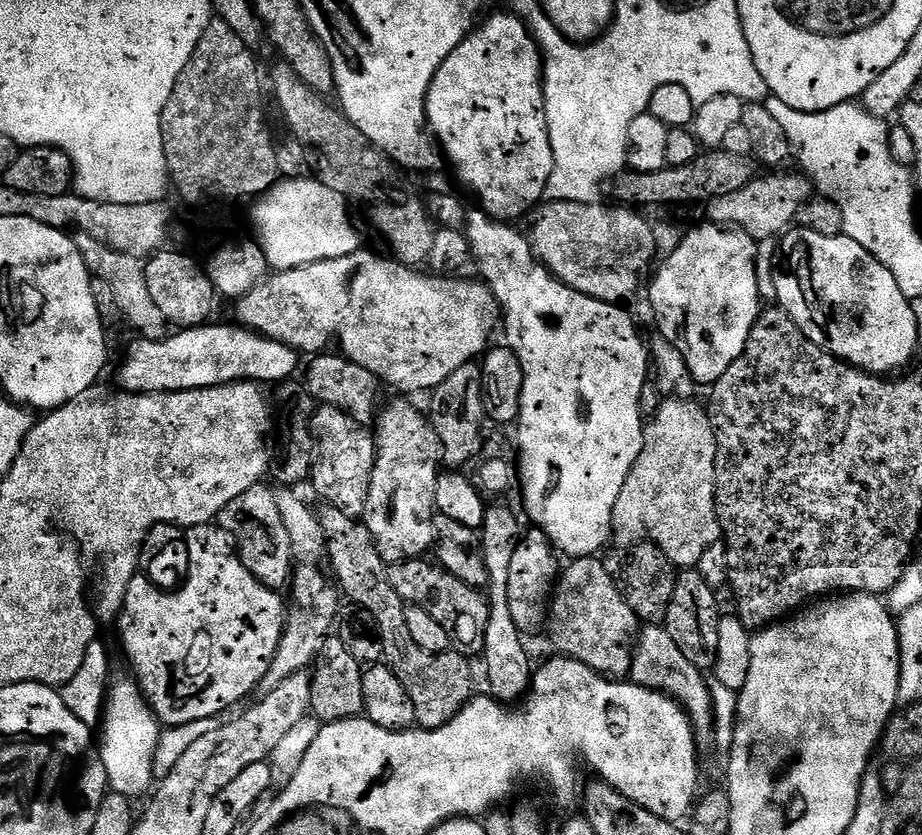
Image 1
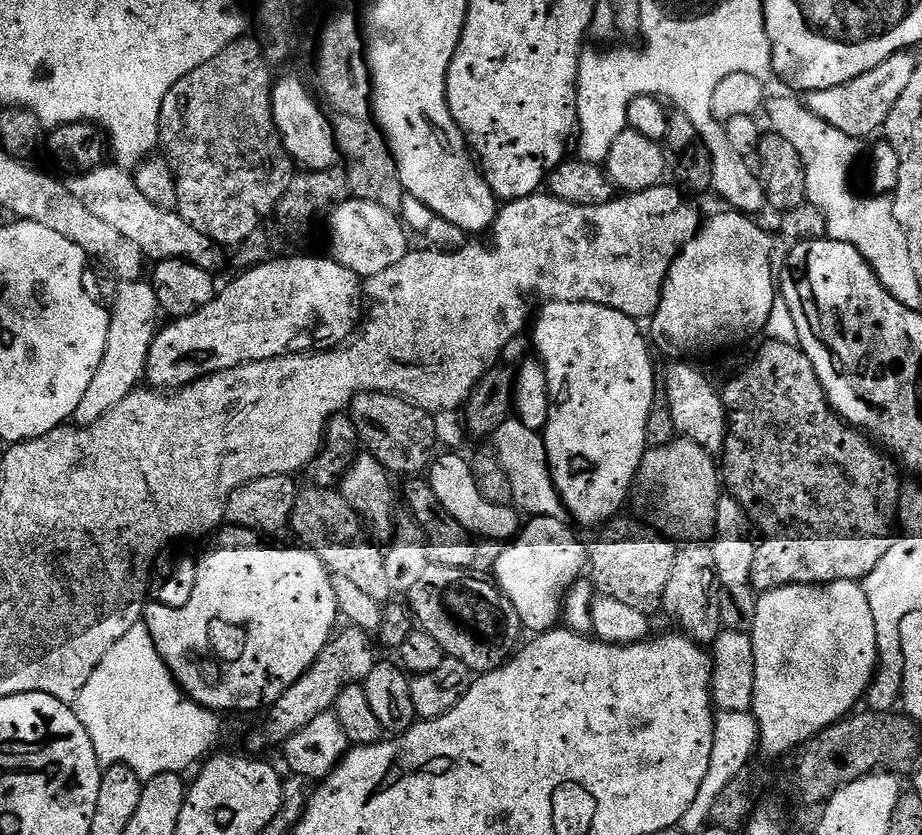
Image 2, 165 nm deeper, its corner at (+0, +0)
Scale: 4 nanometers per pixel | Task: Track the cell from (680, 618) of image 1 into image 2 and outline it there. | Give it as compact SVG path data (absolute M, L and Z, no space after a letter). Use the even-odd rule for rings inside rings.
M688 542L677 551L674 567L666 582L663 615L668 615L677 624L679 631L701 646L710 646L721 632L718 598L721 587L716 578L714 554L704 542Z

